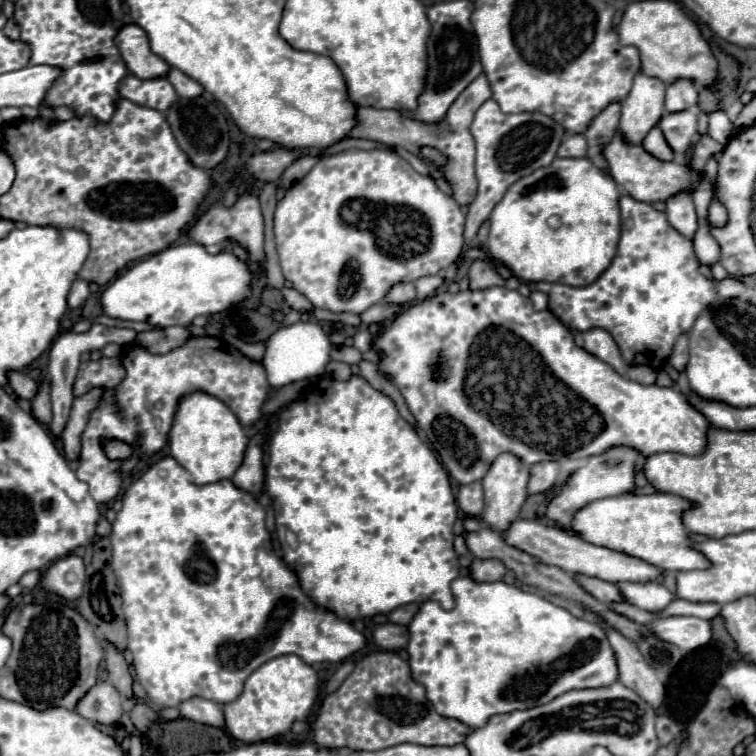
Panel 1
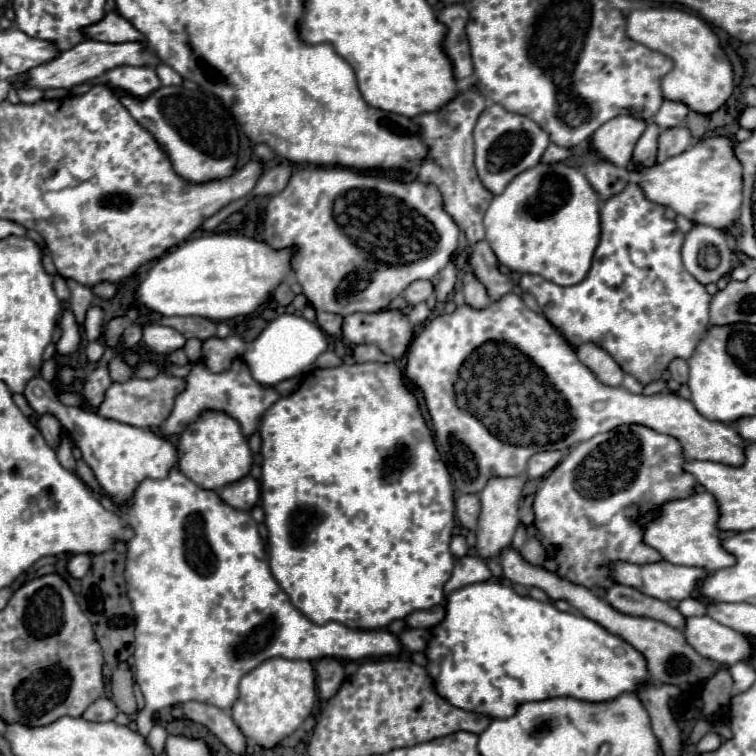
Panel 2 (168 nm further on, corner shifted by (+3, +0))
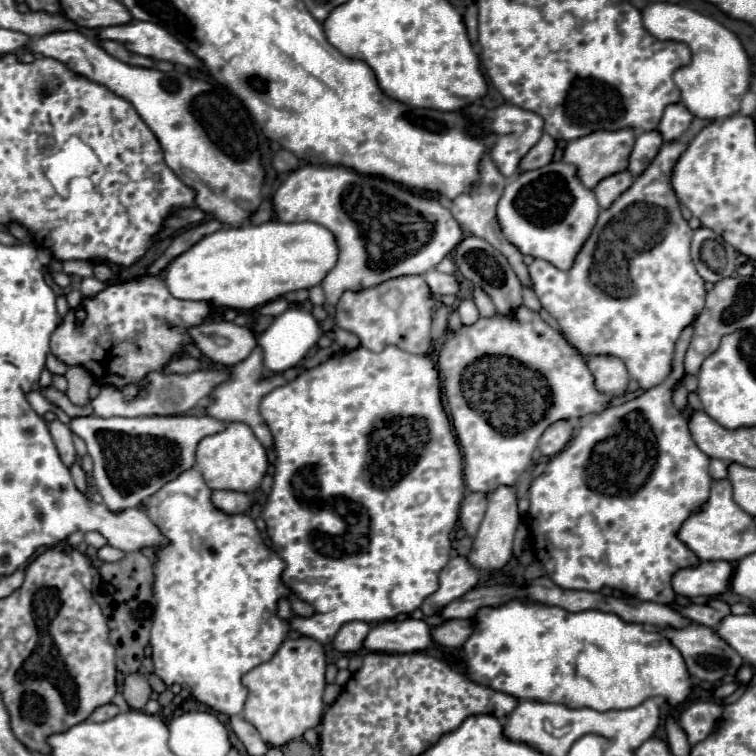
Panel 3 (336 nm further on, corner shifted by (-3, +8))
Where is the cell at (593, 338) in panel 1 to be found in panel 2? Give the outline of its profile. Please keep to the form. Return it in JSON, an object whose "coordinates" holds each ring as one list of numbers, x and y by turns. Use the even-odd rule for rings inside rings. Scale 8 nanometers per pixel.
{"coordinates":[[584,343,584,345,576,347,576,355,592,373,596,373,596,377,602,383,608,383,608,385,620,385,622,383,624,371,602,347,598,347,594,343]]}

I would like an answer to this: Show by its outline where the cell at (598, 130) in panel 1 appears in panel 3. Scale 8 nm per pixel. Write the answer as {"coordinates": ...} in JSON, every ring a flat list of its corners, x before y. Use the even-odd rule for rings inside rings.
{"coordinates":[[628,171,602,179,602,183,598,183,598,187,594,187,594,195,598,199,600,209,608,209,630,185,632,185,632,175]]}

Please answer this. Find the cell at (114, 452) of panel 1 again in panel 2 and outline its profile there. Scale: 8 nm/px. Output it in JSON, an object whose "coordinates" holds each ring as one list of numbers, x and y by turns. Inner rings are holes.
{"coordinates":[[34,377,26,383,24,397,28,405,34,409,34,413,56,415,56,419,62,423,68,435,72,435,74,445,78,445,78,449,82,451,82,459,90,465,98,483,102,485,106,493,112,495,116,505,122,505,128,497,132,497,132,491,136,491,142,479,146,477,162,479,164,475,168,475,170,467,176,465,176,459,178,459,176,447,164,437,148,429,138,429,120,421,100,417,96,413,82,411,78,407,66,407,64,403,60,403,54,391,54,385,50,385,42,377]]}

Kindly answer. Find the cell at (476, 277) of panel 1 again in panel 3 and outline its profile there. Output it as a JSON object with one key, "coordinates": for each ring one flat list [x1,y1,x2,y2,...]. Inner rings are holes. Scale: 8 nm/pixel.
{"coordinates":[[474,289,474,303,480,311,480,317,494,317,496,315,496,309,494,309,490,297,482,289]]}

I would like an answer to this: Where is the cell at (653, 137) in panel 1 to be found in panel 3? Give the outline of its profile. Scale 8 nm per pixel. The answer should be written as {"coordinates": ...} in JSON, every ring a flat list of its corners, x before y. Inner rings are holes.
{"coordinates":[[648,131,648,133,640,133,634,141,632,153,630,153,630,161,628,161,628,171,636,177,640,175,654,159,654,155,660,151,662,147,662,135,658,135,658,131]]}

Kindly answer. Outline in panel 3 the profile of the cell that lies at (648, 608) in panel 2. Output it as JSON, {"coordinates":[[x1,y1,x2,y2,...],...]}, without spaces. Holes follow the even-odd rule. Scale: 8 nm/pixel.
{"coordinates":[[710,599,706,603,692,603,684,609,678,609,684,617,688,617,694,623,706,625,706,627,716,627,726,615,730,615,730,605,720,601,720,599]]}

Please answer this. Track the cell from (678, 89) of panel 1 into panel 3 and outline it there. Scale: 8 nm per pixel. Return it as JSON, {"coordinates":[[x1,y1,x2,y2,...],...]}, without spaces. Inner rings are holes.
{"coordinates":[[676,103,676,105,670,105,666,107,664,111,664,117,660,121,660,127,658,127,658,133,662,135,662,139,666,143,670,141,678,141,684,131,688,129,692,121,692,113,682,105,682,103]]}

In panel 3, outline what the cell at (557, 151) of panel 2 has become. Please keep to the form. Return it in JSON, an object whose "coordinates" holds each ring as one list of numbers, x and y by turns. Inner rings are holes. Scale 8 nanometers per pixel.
{"coordinates":[[542,135,540,141,520,159,518,163,518,171,534,171,538,167,544,167,546,163,552,161,552,153,554,153,554,139,550,135]]}

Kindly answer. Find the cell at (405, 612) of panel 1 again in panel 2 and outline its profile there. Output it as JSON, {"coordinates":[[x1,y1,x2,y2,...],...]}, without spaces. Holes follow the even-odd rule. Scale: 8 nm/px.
{"coordinates":[[436,605,432,609,414,611,414,613,404,617,404,623,408,627,414,627,414,629,430,629,436,623,440,623,440,619,444,619,444,605]]}

